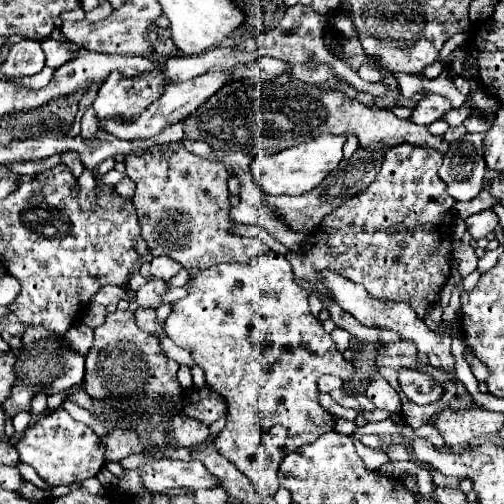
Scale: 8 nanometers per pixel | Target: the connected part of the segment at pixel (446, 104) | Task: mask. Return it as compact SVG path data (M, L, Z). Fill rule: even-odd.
M428 94L412 112L410 120L416 120L416 124L432 124L440 120L448 110L452 110L452 104L448 98L438 94Z

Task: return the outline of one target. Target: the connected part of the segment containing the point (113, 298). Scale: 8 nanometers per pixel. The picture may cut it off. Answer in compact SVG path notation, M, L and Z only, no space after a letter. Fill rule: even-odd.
M104 286L94 298L92 302L94 304L118 304L118 300L128 300L128 302L134 302L136 300L136 294L134 292L128 292L128 290L122 290L118 286Z

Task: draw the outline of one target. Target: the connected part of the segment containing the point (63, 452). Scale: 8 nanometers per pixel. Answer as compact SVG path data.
M64 408L38 418L36 424L30 426L14 444L14 448L18 450L20 462L32 466L38 476L52 486L68 486L92 478L104 464L104 452L98 446L98 436L92 432L90 426L76 422Z

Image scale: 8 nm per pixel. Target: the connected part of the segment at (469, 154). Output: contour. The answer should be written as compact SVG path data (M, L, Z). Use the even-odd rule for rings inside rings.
M466 134L462 140L450 146L450 152L444 154L444 162L438 170L438 176L446 182L448 194L454 196L456 200L472 200L484 188L486 164L482 156L482 140L484 140L484 134Z

